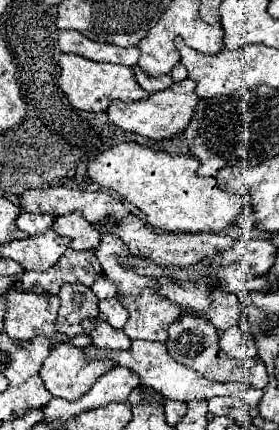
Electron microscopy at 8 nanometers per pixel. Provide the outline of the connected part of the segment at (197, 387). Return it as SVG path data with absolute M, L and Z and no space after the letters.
M134 340L130 350L100 350L100 348L85 348L85 353L89 358L97 360L114 360L116 366L126 366L134 374L140 376L142 386L154 388L160 392L164 398L178 400L178 402L190 402L190 400L208 400L212 396L234 396L242 400L248 408L256 408L258 402L262 400L262 390L256 390L248 384L242 382L210 382L202 374L186 368L184 364L178 364L172 356L168 356L166 346L162 342L146 342L146 340Z

